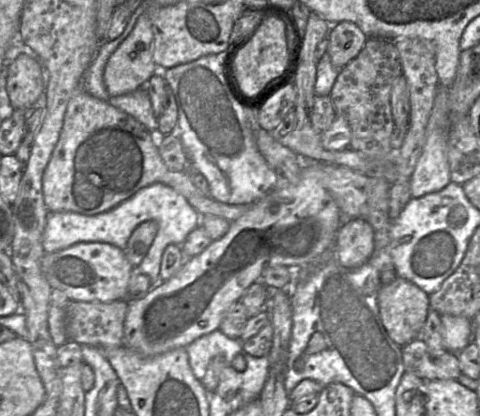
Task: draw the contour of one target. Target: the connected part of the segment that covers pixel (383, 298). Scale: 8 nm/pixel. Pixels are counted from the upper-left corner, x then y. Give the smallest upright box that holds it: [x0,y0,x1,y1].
[378,277,430,347]

